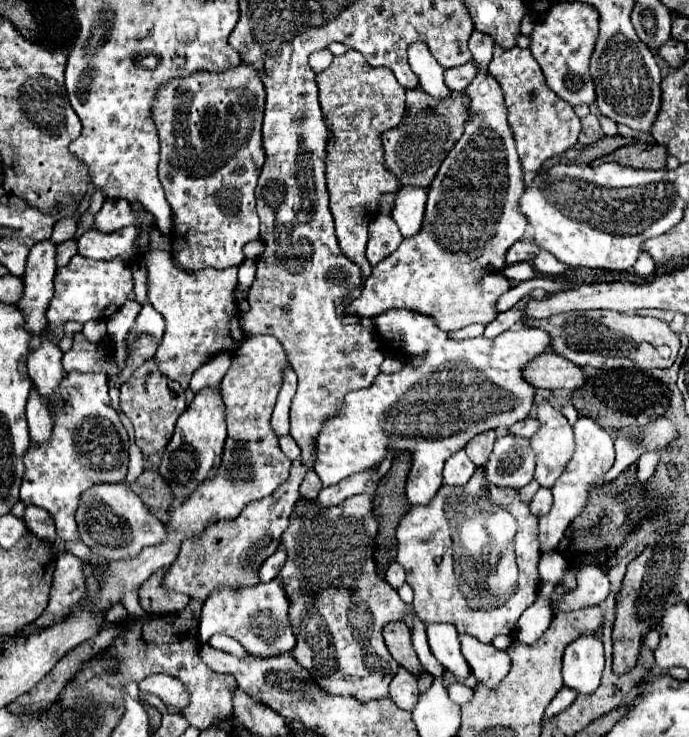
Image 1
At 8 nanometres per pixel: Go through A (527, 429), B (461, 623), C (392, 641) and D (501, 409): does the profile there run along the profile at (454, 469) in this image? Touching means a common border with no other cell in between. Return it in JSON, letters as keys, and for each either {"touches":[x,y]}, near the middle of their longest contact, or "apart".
{"A":"apart","B":{"touches":[463,485]},"C":"apart","D":{"touches":[446,462]}}

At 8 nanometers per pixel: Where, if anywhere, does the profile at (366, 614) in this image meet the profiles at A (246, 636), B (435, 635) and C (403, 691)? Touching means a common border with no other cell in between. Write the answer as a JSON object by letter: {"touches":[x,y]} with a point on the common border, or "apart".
{"A":{"touches":[288,612]},"B":"apart","C":{"touches":[390,681]}}

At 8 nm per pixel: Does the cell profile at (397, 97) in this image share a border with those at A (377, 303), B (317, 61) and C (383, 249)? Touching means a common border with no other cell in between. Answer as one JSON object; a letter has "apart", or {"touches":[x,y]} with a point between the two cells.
{"A":{"touches":[361,291]},"B":{"touches":[327,67]},"C":{"touches":[367,241]}}

